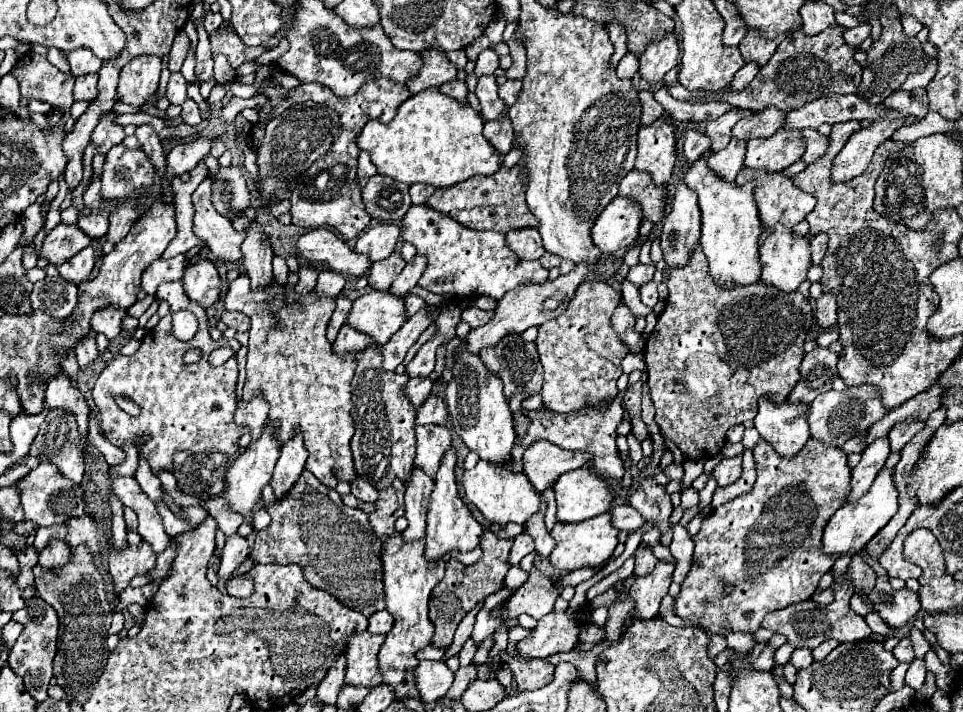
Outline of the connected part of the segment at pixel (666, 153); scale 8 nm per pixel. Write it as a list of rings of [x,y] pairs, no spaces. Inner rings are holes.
[[[661,117],[655,123],[647,125],[647,127],[639,127],[637,133],[637,159],[635,159],[635,171],[645,171],[653,177],[655,185],[665,185],[671,177],[675,165],[675,137],[673,137],[673,127],[671,123]]]

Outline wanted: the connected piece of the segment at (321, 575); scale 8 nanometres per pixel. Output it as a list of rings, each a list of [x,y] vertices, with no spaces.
[[[303,471],[291,493],[283,497],[283,501],[275,501],[267,513],[271,515],[271,525],[265,531],[257,533],[253,551],[249,559],[255,563],[297,563],[303,569],[305,579],[315,587],[329,595],[333,595],[337,601],[341,601],[345,607],[363,613],[365,617],[371,617],[377,611],[385,609],[385,591],[383,591],[383,539],[373,535],[369,515],[361,509],[347,507],[341,499],[341,495],[335,489],[327,489],[323,483],[319,483],[311,473]]]

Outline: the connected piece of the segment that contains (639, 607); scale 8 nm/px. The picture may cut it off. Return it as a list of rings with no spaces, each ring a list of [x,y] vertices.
[[[659,561],[655,571],[637,577],[633,587],[629,589],[629,597],[635,601],[635,619],[645,621],[647,617],[655,617],[659,611],[661,599],[667,595],[667,589],[671,585],[671,575],[673,575],[675,565],[669,561]]]

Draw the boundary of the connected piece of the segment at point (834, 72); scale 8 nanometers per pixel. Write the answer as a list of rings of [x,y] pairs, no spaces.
[[[835,25],[813,37],[803,35],[799,29],[787,33],[769,63],[759,69],[757,77],[741,93],[723,91],[719,99],[737,109],[763,111],[775,105],[781,111],[791,111],[803,107],[809,101],[825,97],[825,93],[857,93],[863,69],[853,59],[857,47],[851,47],[843,41],[843,31],[845,29],[841,25]]]

